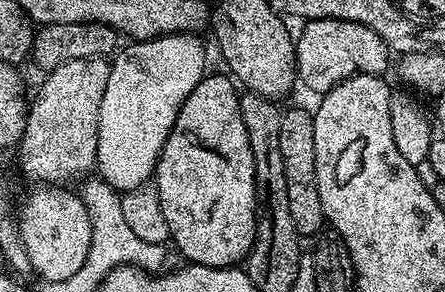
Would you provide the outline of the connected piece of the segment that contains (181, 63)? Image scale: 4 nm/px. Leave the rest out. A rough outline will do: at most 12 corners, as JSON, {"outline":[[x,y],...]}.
{"outline":[[201,40],[134,41],[112,59],[96,169],[114,190],[154,177]]}

